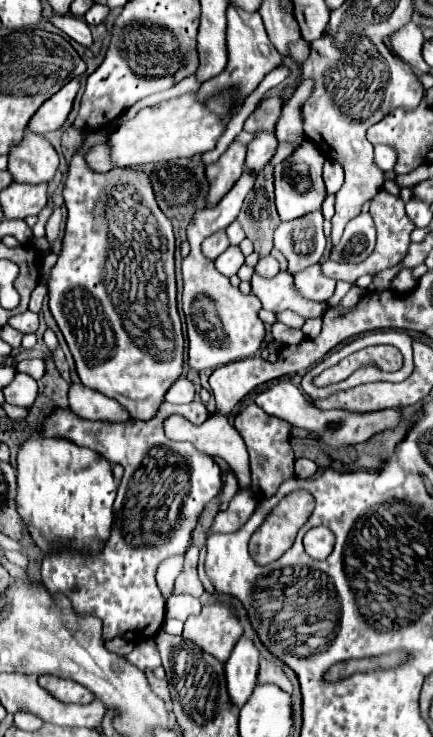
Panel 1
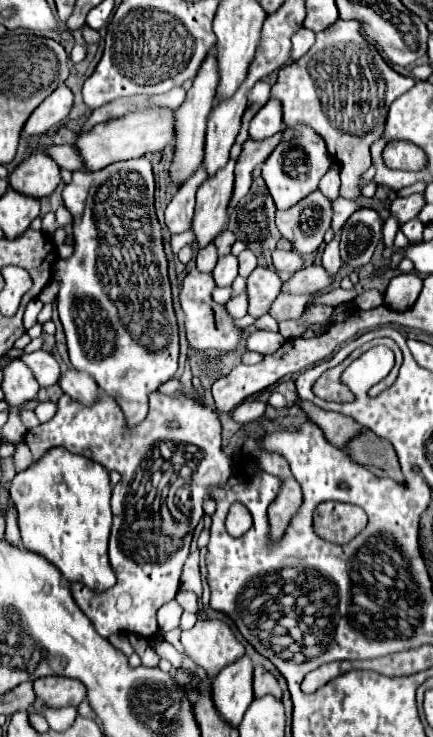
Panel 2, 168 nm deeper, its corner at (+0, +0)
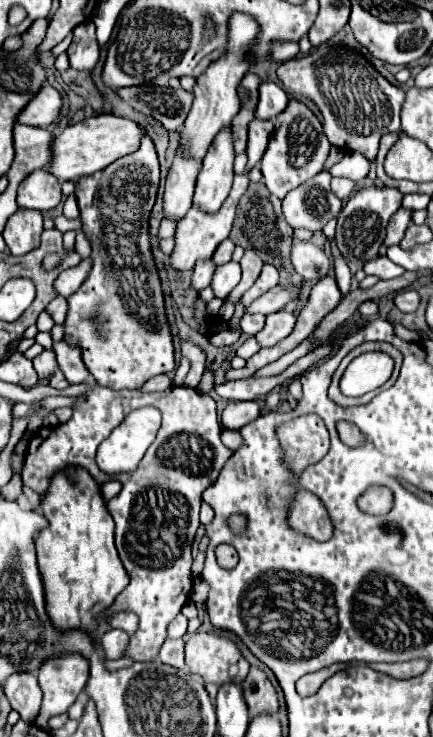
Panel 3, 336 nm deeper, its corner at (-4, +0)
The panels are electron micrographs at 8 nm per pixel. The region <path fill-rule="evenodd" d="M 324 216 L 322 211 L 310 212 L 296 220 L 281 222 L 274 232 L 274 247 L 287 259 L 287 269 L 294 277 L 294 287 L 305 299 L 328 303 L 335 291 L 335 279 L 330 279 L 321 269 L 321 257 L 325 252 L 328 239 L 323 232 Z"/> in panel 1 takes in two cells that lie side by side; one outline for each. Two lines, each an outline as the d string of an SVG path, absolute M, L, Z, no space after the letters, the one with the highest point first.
M315 211L296 220L281 222L275 229L274 247L287 259L286 271L293 277L320 263L328 243L323 223L322 211Z
M316 263L294 276L294 287L305 299L314 302L328 303L335 291L335 279L330 279L323 273L321 263Z

